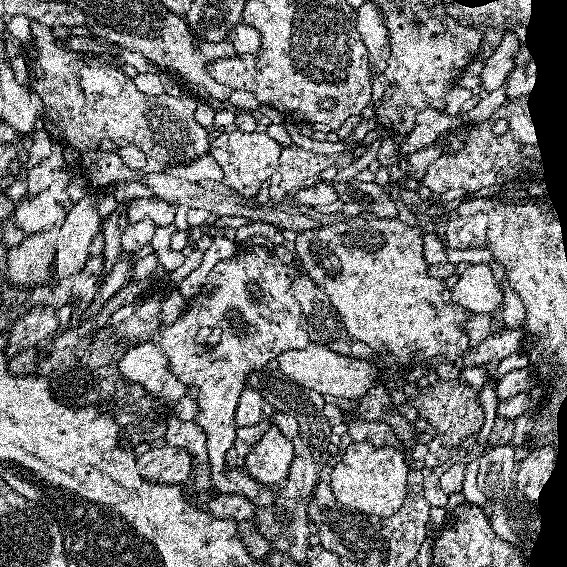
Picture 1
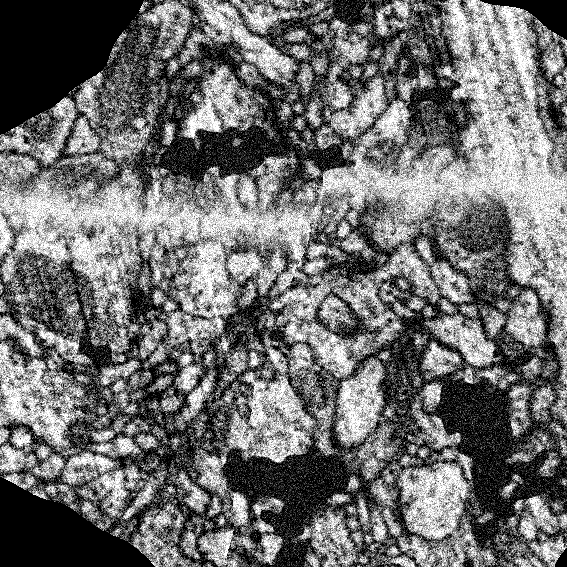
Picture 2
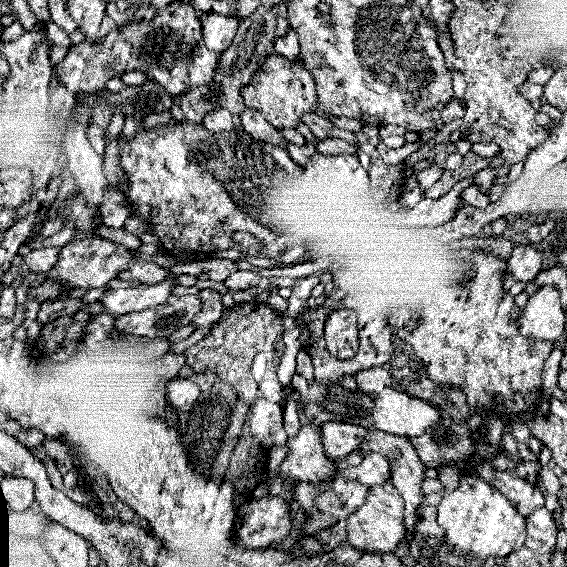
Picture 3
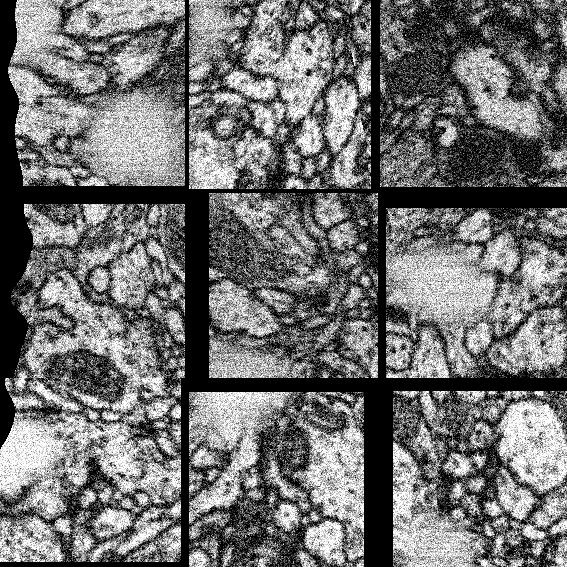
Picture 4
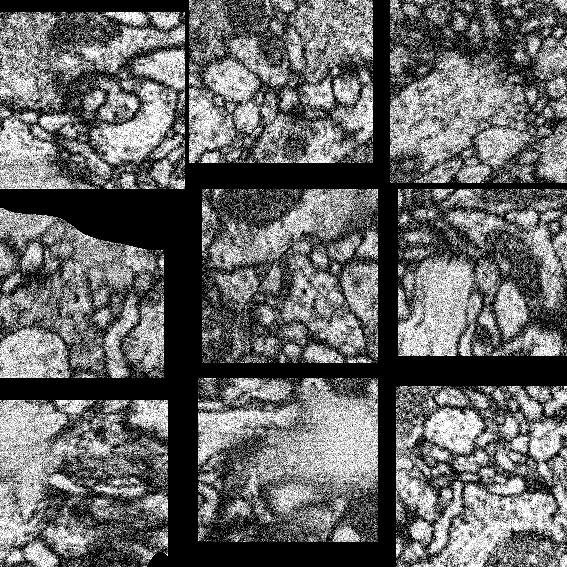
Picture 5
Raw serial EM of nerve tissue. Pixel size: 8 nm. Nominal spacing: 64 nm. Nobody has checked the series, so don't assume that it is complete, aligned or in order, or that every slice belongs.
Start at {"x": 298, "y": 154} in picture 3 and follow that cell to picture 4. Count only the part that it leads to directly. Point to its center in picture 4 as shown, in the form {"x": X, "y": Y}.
{"x": 179, "y": 288}

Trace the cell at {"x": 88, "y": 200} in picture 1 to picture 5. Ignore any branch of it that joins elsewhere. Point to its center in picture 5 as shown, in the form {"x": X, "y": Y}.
{"x": 226, "y": 77}

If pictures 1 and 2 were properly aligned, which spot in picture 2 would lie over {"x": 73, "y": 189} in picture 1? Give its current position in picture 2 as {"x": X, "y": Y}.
{"x": 302, "y": 148}

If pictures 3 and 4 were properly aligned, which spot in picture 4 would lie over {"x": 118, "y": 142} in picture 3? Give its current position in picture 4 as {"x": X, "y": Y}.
{"x": 197, "y": 94}

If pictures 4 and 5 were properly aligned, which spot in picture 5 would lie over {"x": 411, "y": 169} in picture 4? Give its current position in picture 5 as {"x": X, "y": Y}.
{"x": 326, "y": 25}

